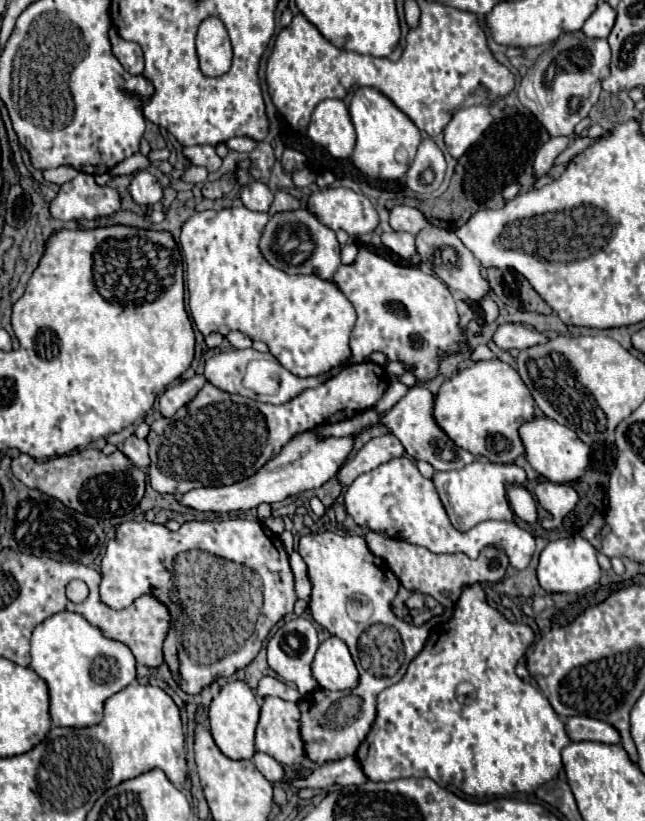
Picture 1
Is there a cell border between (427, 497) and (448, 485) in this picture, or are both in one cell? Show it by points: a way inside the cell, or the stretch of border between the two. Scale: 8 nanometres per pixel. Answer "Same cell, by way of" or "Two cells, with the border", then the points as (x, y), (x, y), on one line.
Two cells, with the border (431, 479), (436, 491), (439, 493), (439, 498), (447, 511), (451, 524), (457, 530), (466, 532), (477, 526), (477, 524), (491, 520)

